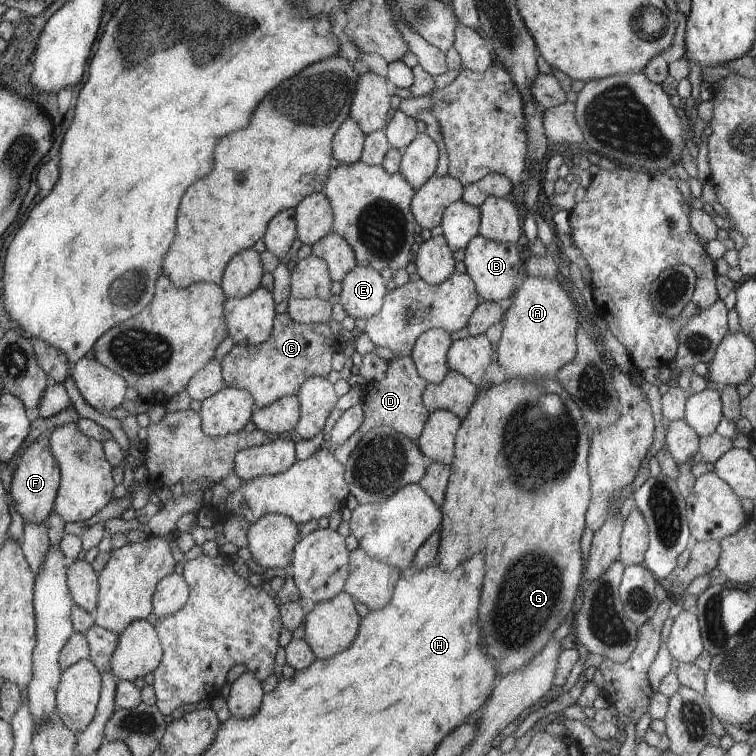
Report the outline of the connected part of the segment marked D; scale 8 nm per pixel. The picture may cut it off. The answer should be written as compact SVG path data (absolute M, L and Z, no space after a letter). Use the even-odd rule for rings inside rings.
M395 357L389 362L385 378L370 383L365 388L362 397L363 422L359 430L366 433L376 426L386 426L416 442L422 435L430 414L423 401L427 384L427 381L420 377L410 357Z

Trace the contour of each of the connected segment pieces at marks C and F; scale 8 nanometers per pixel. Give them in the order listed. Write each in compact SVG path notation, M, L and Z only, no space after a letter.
M280 314L275 321L275 332L272 334L272 336L270 336L268 341L256 346L247 346L245 343L241 343L240 345L236 344L232 350L230 350L230 352L224 356L221 366L225 386L246 390L251 394L252 397L255 398L256 407L262 409L265 407L270 407L273 403L276 403L276 400L282 399L286 396L297 396L302 385L312 377L321 377L326 379L328 372L332 370L332 368L330 368L330 360L332 360L332 356L334 356L334 352L336 352L336 336L334 336L334 332L332 332L332 330L330 330L330 326L328 326L329 321L330 320L328 320L326 323L294 323L289 318L288 314Z
M46 435L39 437L24 452L24 456L20 458L20 464L14 472L12 486L10 486L12 507L22 516L25 524L45 524L53 514L54 498L58 498L59 484L62 482L59 465L51 452L50 441L47 440Z

